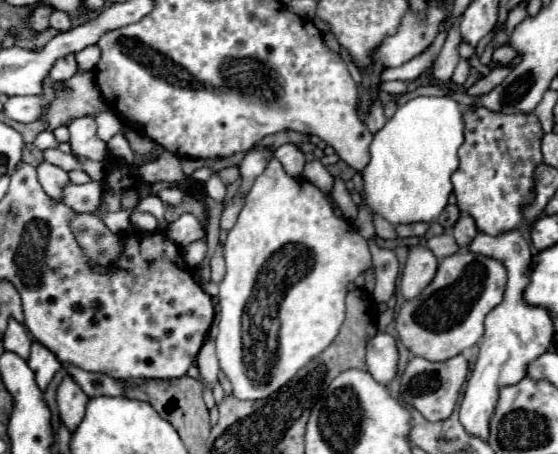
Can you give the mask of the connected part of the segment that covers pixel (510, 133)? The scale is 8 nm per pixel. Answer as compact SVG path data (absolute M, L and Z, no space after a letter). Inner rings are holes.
M464 109L464 143L458 149L460 167L452 175L454 193L458 197L458 207L464 215L470 215L480 233L486 235L502 235L514 231L524 225L524 207L534 201L534 169L542 163L540 141L542 127L536 115L498 115L492 111L480 109Z

